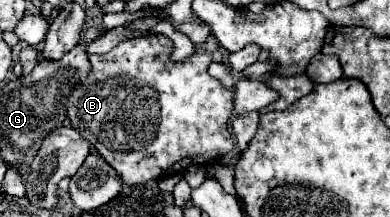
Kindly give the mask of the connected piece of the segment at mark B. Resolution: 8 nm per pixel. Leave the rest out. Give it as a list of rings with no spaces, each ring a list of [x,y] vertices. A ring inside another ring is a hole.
[[[150,35],[120,41],[104,55],[90,55],[92,71],[84,81],[78,81],[66,101],[66,117],[70,125],[90,141],[90,145],[120,173],[126,185],[140,185],[160,179],[168,173],[178,173],[188,165],[208,165],[234,151],[234,135],[228,129],[232,115],[232,91],[224,89],[208,75],[212,55],[196,51],[188,59],[172,61],[174,43],[164,35]]]

